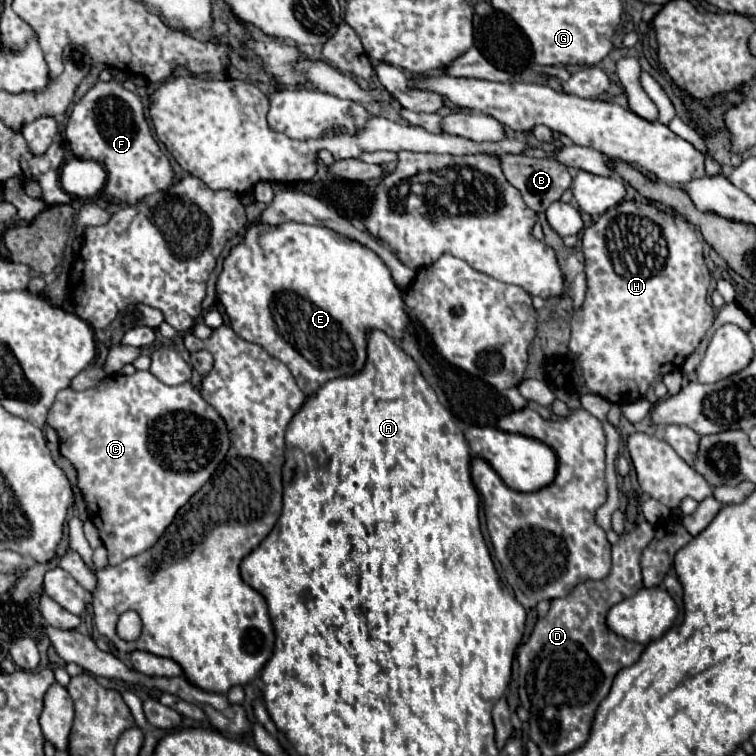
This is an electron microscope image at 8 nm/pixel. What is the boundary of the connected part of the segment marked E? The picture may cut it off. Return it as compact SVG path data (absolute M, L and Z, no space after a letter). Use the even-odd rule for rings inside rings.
M252 222L248 228L246 228L246 234L244 234L244 240L240 244L236 244L228 258L224 260L224 268L220 272L220 278L216 282L216 298L222 302L222 306L226 308L226 314L230 318L230 326L234 328L234 332L248 340L248 342L254 342L258 346L262 346L270 356L282 360L292 376L296 378L300 390L310 396L314 394L324 382L332 380L332 378L338 378L338 376L346 376L346 374L354 374L358 370L362 370L364 362L366 362L366 334L370 328L378 328L378 330L384 330L388 336L392 338L402 338L404 334L404 328L408 326L408 314L404 310L404 302L402 302L402 296L400 296L400 290L396 288L392 276L390 276L390 270L388 266L366 246L362 246L360 242L344 236L344 234L338 234L330 228L324 228L324 226L316 226L316 224L302 224L302 222L284 222L284 224L278 224L278 226L270 226L266 222Z

